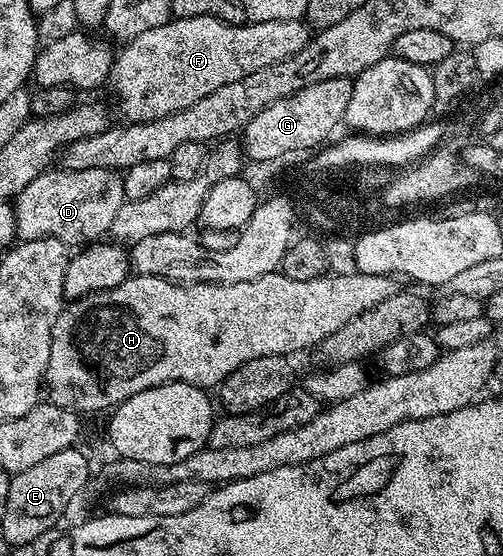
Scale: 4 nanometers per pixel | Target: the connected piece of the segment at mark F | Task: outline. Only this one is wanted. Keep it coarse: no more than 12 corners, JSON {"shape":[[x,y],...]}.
{"shape":[[174,17],[117,50],[127,122],[164,119],[312,36]]}

